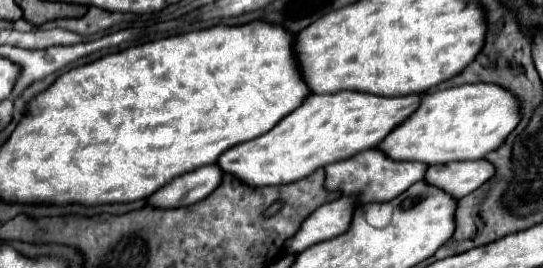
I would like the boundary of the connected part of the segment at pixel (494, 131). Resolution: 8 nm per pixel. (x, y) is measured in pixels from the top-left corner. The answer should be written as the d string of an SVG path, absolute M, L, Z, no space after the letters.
M459 85L435 93L423 93L419 109L389 133L379 145L395 159L449 163L461 159L483 159L505 143L521 121L521 101L505 93L501 85Z

